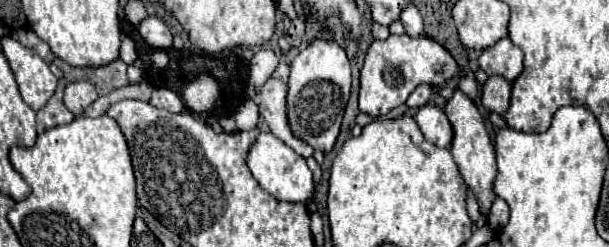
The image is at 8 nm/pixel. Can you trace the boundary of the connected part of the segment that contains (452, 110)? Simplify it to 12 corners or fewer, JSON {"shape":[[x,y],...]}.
{"shape":[[454,90],[444,108],[452,154],[482,216],[498,174],[492,140],[474,102]]}

